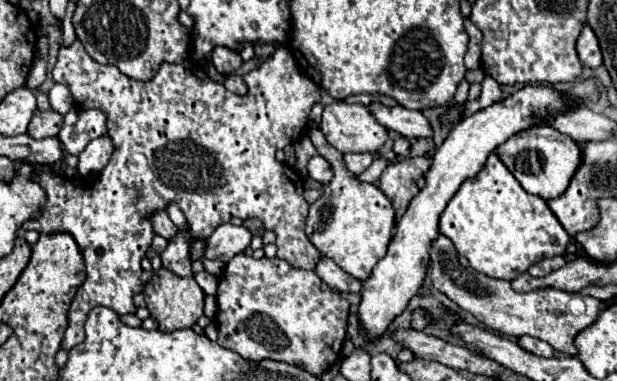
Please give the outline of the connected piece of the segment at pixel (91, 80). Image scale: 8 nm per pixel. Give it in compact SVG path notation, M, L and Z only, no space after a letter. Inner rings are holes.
M77 39L71 47L61 47L61 49L59 49L59 57L57 57L57 63L55 63L55 69L53 69L53 79L55 79L55 83L63 83L63 85L69 87L69 91L71 91L71 95L73 95L73 99L75 99L75 107L77 107L77 109L101 109L101 111L107 115L107 133L105 133L105 135L113 141L113 147L115 147L109 165L107 165L95 179L91 179L91 181L89 181L89 179L83 181L83 177L39 175L37 181L39 181L39 183L45 187L45 191L47 191L47 203L45 203L39 219L23 223L23 229L33 229L33 231L37 231L37 233L69 233L69 235L75 239L75 243L77 243L77 247L79 247L79 251L81 251L81 255L83 255L83 261L85 261L85 275L87 275L87 279L85 279L83 285L77 289L77 293L75 293L75 297L73 297L73 303L71 303L71 307L69 307L69 313L67 313L69 325L67 325L67 331L65 331L61 349L69 351L69 349L73 349L75 345L79 345L79 343L83 341L83 323L85 323L85 317L87 317L87 313L89 313L93 307L97 307L97 305L109 307L109 309L113 309L117 315L135 313L133 297L143 291L143 283L141 283L141 279L139 279L139 277L141 277L141 271L143 271L143 269L141 269L141 259L145 257L147 249L151 247L151 239L153 239L153 235L155 235L153 225L151 225L151 217L153 217L157 211L163 211L163 199L171 199L173 203L179 205L179 209L183 211L183 215L185 215L187 221L189 221L189 229L191 229L191 237L193 237L193 239L207 239L207 237L215 231L215 227L227 223L231 217L239 217L239 219L257 217L257 219L263 221L265 229L269 229L269 231L273 231L273 233L277 235L277 243L275 243L275 245L277 245L277 257L279 257L279 259L287 261L291 267L297 267L297 269L315 269L315 265L319 263L319 259L321 259L323 255L313 247L313 243L307 239L307 235L305 235L305 231L303 231L303 229L305 229L305 219L307 219L307 209L309 209L307 201L303 199L303 181L301 181L301 177L297 175L295 169L287 169L285 163L279 163L279 161L275 159L275 153L277 153L277 149L283 149L285 145L289 145L289 143L293 143L293 141L299 139L299 135L301 135L301 131L303 131L303 125L307 125L307 117L309 117L309 113L311 113L313 103L321 99L321 89L319 89L319 85L317 85L311 77L303 75L303 73L297 69L297 63L295 63L295 59L293 59L293 55L291 55L289 49L277 47L277 51L275 51L267 61L263 61L263 63L259 65L259 69L249 71L247 75L243 75L243 81L245 81L245 85L247 85L247 93L245 93L245 95L231 93L231 91L227 91L221 83L211 81L209 75L207 75L207 73L201 69L201 65L195 63L195 61L183 61L183 63L167 63L167 61L163 61L161 67L159 67L159 71L153 75L153 79L149 79L149 81L131 79L131 77L123 75L115 65L95 63L95 61L87 55L87 51L83 49L83 45L79 43L79 39Z

